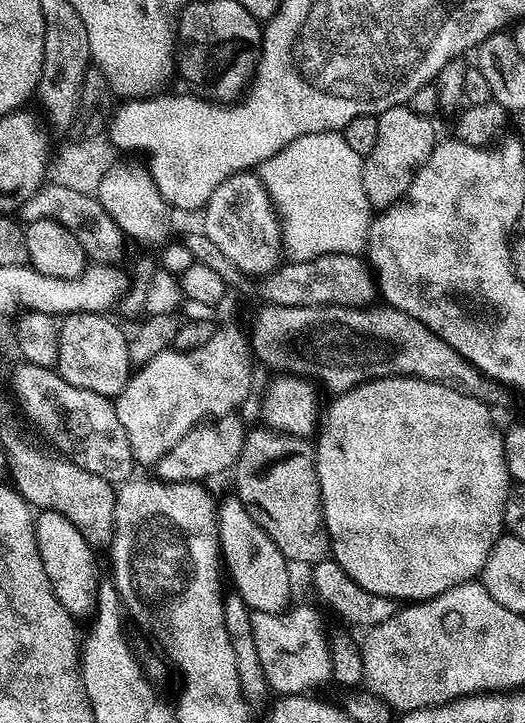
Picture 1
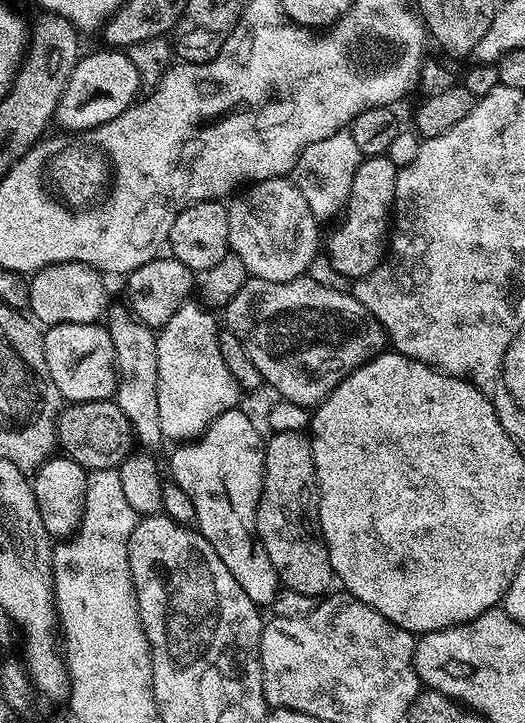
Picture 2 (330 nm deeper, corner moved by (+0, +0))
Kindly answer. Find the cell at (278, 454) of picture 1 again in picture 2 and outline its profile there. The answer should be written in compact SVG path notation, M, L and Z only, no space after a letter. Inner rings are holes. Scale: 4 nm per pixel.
M272 432L267 437L256 535L270 554L283 587L317 598L333 591L334 573L320 525L320 485L316 482L312 441L304 432Z

